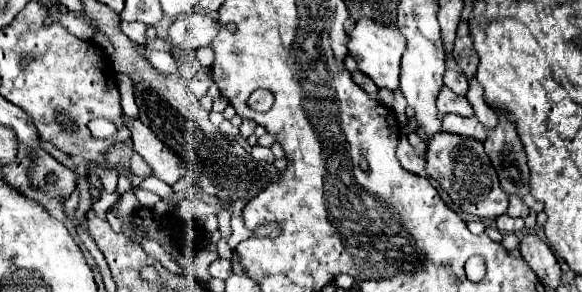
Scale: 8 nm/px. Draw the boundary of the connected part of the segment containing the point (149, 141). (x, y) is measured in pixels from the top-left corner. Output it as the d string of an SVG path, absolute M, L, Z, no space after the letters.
M125 119L125 125L131 131L133 149L147 161L155 177L159 177L167 185L173 185L181 175L185 175L185 165L179 161L179 157L171 149L167 149L167 145L163 145L147 125L131 119Z

